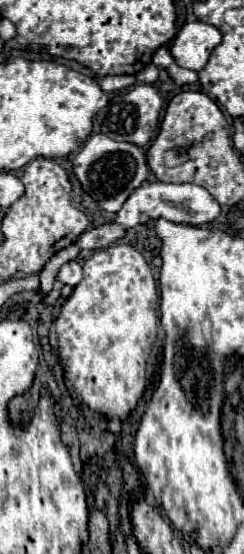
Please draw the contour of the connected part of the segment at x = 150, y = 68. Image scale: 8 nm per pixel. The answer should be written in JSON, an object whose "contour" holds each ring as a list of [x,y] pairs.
{"contour":[[[146,65],[140,73],[136,73],[138,83],[154,83],[158,79],[158,67],[156,65]]]}

